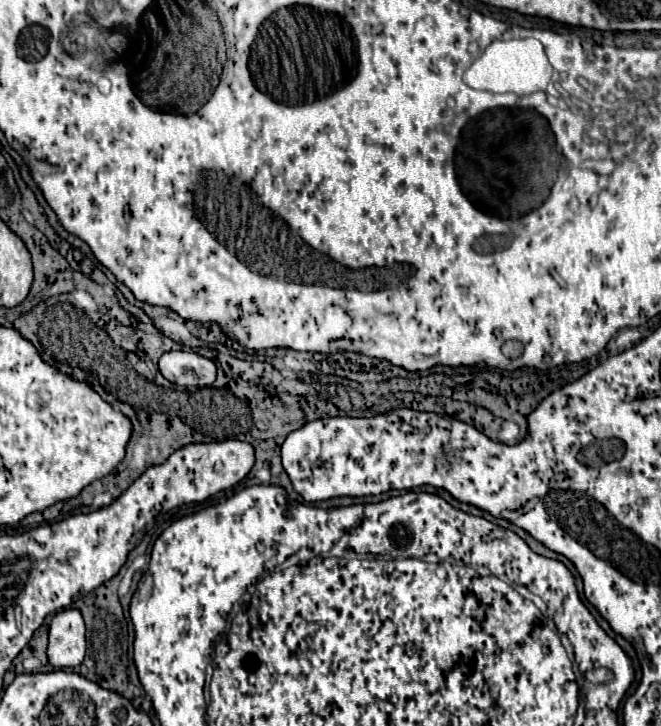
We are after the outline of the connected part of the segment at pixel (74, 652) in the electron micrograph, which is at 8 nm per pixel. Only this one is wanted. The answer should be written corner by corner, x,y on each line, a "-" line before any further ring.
66,609
52,617
48,661
52,667
76,667
86,651
84,623
78,611

